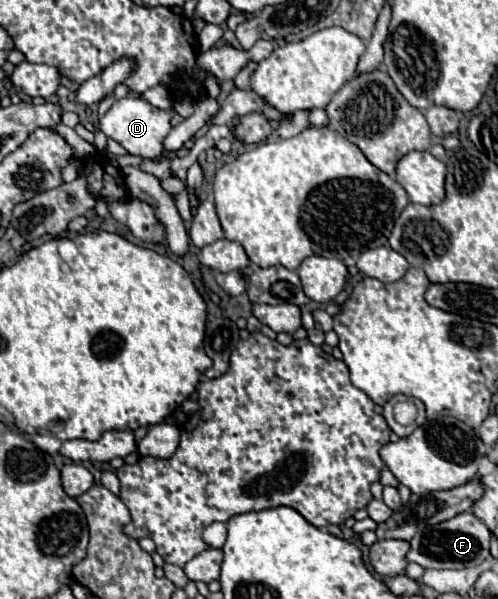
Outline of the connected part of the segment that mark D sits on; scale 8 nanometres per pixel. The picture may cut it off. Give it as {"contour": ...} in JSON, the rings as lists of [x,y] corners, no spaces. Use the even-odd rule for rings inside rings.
{"contour":[[[124,97],[116,99],[112,107],[106,111],[106,115],[100,119],[100,131],[118,141],[130,155],[138,155],[142,159],[158,159],[164,151],[162,141],[170,133],[170,111],[160,111],[158,107],[152,107],[142,97]]]}

